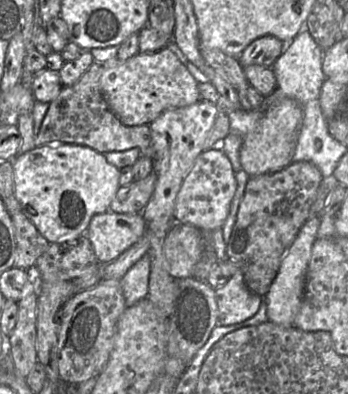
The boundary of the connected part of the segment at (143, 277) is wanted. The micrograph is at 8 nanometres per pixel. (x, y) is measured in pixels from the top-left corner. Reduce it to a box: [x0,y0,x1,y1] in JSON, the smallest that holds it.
[120,254,150,307]

